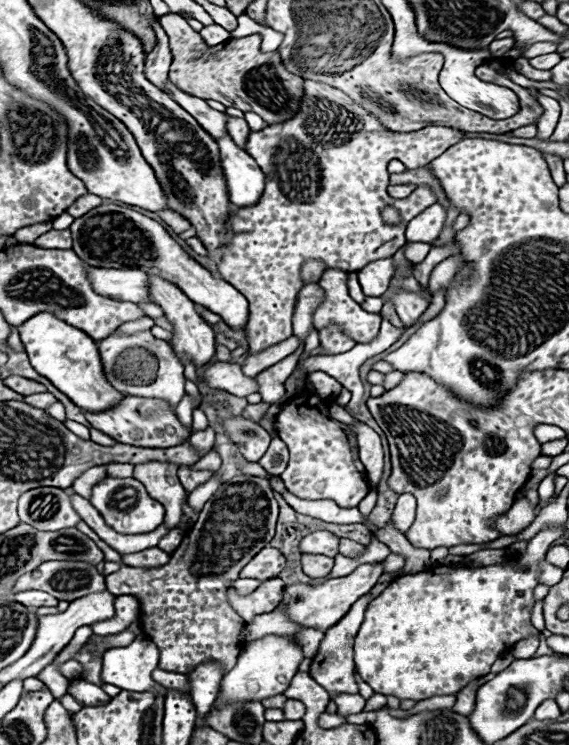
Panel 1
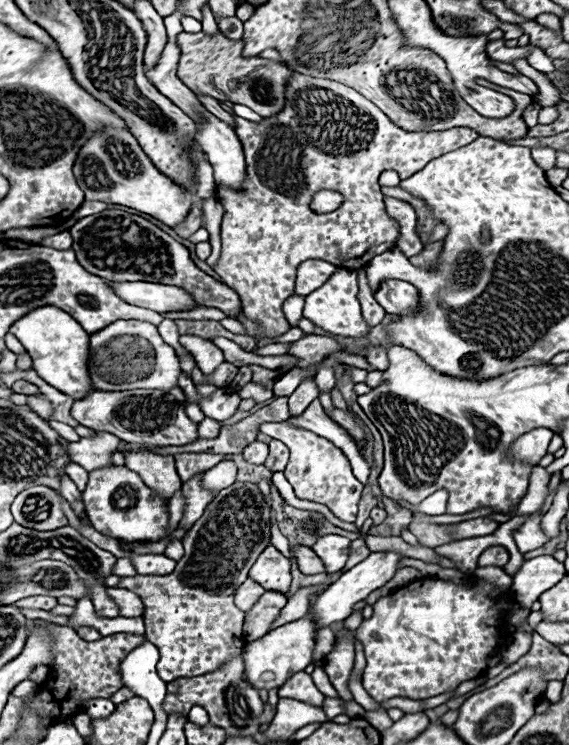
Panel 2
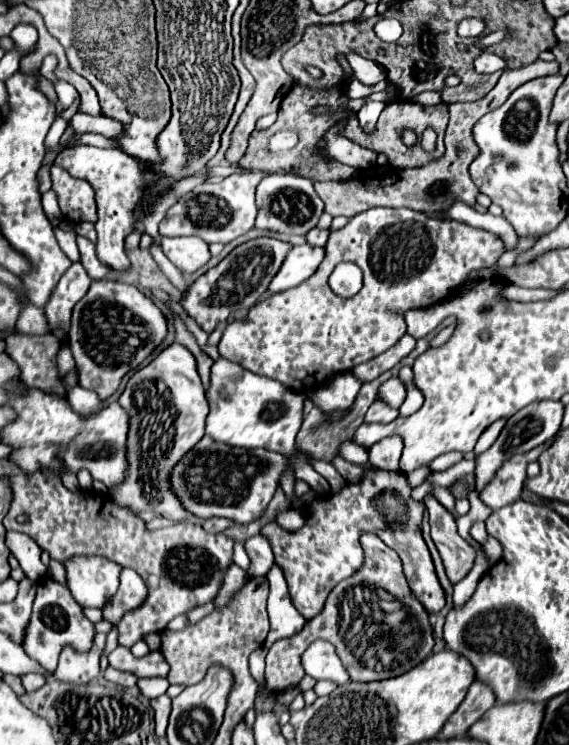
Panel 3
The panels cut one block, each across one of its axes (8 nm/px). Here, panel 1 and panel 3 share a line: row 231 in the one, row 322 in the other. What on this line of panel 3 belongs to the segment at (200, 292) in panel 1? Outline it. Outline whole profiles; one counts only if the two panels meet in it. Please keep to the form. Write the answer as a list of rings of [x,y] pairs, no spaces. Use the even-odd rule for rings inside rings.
[[[116,280],[92,282],[86,296],[78,300],[72,310],[68,332],[76,368],[80,368],[78,384],[82,388],[94,390],[100,400],[106,400],[110,394],[116,392],[124,374],[136,370],[144,362],[144,358],[164,340],[164,336],[164,314],[136,286]]]

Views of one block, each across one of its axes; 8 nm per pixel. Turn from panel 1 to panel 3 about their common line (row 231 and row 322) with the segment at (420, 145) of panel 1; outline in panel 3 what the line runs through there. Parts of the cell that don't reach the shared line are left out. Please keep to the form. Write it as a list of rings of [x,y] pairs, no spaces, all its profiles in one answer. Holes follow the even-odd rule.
[[[372,208],[360,212],[350,218],[342,230],[330,232],[326,256],[306,282],[260,300],[256,306],[252,306],[246,318],[230,322],[222,334],[218,352],[222,358],[240,364],[244,370],[278,380],[294,392],[316,390],[334,378],[334,374],[348,372],[394,346],[407,331],[402,315],[404,310],[426,308],[444,300],[466,280],[470,270],[492,266],[502,254],[504,244],[500,244],[498,236],[492,236],[486,230],[476,230],[464,222],[448,218],[440,220],[408,208]],[[344,260],[352,260],[364,270],[364,286],[352,298],[338,298],[328,288],[330,272],[338,262]]]

